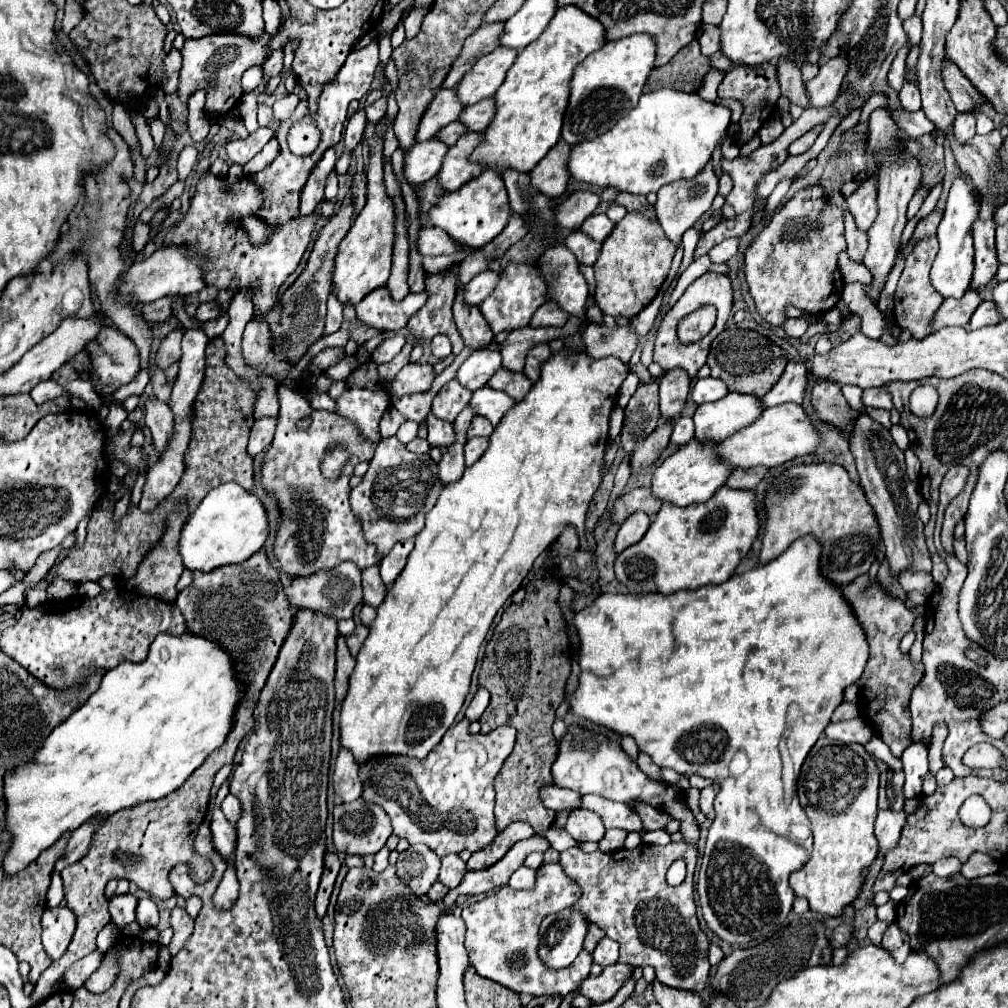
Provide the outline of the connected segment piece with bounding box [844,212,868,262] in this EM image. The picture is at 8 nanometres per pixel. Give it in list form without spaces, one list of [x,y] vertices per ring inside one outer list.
[[[846,212],[844,218],[846,218],[846,240],[848,240],[848,250],[846,252],[854,262],[862,262],[864,252],[868,248],[868,234],[860,232],[856,228],[854,216],[850,216],[850,212]]]

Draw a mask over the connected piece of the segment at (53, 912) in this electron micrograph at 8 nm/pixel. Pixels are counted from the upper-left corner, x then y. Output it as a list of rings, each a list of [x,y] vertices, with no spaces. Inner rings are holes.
[[[46,908],[42,914],[42,942],[52,960],[58,960],[68,948],[76,928],[76,914],[70,908]]]

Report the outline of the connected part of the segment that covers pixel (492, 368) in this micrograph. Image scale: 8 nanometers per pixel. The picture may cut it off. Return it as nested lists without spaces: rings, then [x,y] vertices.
[[[476,350],[458,368],[456,380],[474,392],[486,386],[490,376],[500,368],[500,362],[502,362],[502,356],[498,350]]]

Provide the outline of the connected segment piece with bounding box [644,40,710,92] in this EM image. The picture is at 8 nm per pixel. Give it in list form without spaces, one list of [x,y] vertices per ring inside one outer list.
[[[698,40],[684,46],[666,66],[650,72],[644,92],[658,88],[672,88],[680,92],[696,92],[704,80],[704,74],[710,70],[708,58],[700,54]]]

